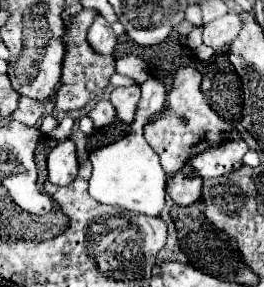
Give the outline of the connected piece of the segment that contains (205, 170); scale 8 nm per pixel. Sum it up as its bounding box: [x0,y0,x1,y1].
[190,141,248,179]

